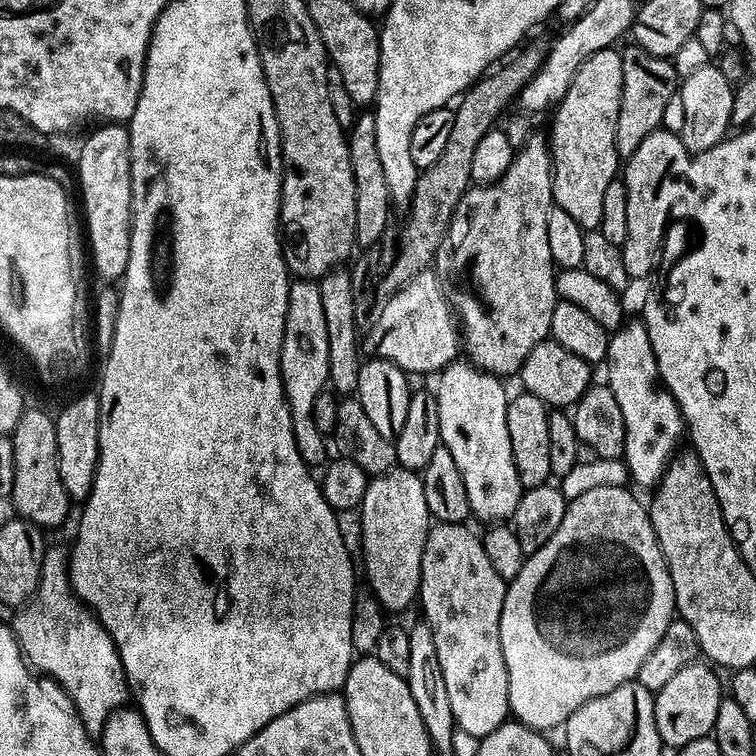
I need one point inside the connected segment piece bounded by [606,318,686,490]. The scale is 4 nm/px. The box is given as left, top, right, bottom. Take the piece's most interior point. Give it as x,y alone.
654,425

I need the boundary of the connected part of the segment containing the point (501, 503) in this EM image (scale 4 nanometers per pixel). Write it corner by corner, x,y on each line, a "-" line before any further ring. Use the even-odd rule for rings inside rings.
453,362
439,373
440,381
434,385
438,402
438,426
440,442
443,448
450,450
454,463
458,465
458,474
466,482
466,498
470,498
470,510
475,519
484,522
511,521
514,510
518,510
520,493
518,470
514,466
514,454
510,450
510,430
506,426
506,410
510,392
504,389
505,381
491,372
484,372
471,362

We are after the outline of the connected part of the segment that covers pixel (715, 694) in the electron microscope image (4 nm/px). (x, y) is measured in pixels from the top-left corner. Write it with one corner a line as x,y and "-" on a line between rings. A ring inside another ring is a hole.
703,663
686,666
686,670
674,674
674,679
654,694
654,722
658,726
660,743
667,747
669,744
672,750
678,750
703,736
711,736
714,718
718,718
718,706
722,699
720,680
716,677
717,669

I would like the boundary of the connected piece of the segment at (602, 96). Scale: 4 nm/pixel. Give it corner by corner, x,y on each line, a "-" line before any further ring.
611,47
590,54
551,113
552,136
547,137
547,142
552,151
552,199
555,207
566,210
585,230
599,229
606,186
617,179
622,164
614,146
618,106
622,102
622,55
616,51

